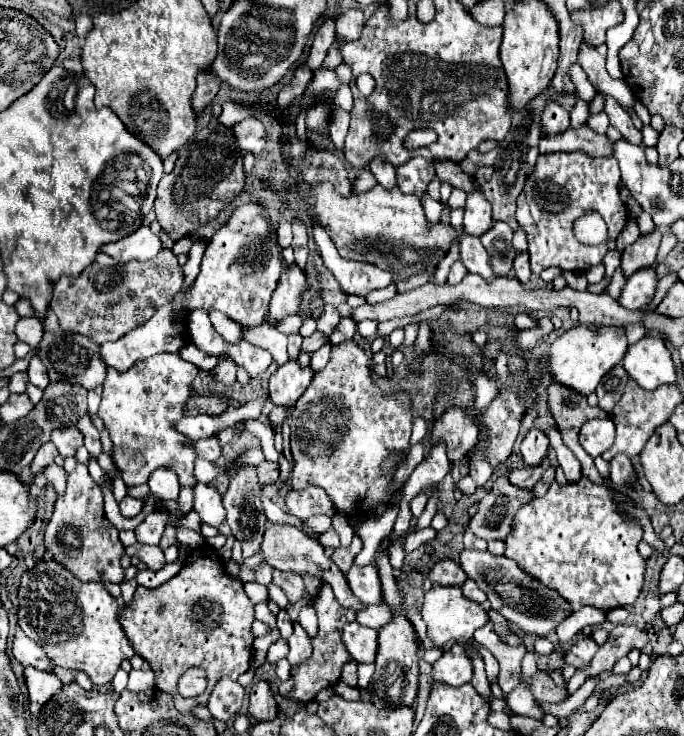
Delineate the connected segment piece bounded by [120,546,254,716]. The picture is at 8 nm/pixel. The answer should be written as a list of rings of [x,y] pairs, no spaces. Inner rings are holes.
[[[210,546],[194,548],[190,552],[188,560],[184,562],[182,570],[174,578],[164,582],[162,586],[158,586],[158,588],[138,586],[132,606],[126,604],[120,612],[120,624],[122,624],[128,640],[134,644],[136,654],[140,654],[152,666],[154,674],[156,674],[156,686],[174,696],[174,704],[176,704],[178,712],[182,712],[184,716],[192,716],[192,708],[196,708],[196,706],[208,706],[210,692],[214,690],[216,682],[222,676],[238,680],[238,676],[250,668],[252,640],[254,640],[252,632],[250,632],[252,622],[254,622],[254,604],[246,596],[242,582],[238,578],[232,578],[226,574],[220,556]],[[194,666],[206,670],[208,690],[196,698],[184,698],[176,692],[176,682],[186,670],[190,670]]]

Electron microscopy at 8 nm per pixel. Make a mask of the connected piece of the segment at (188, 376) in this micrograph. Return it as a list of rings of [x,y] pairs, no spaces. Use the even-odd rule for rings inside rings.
[[[156,354],[152,358],[136,362],[128,372],[118,372],[116,368],[108,368],[108,376],[104,382],[104,394],[102,404],[98,410],[98,416],[104,420],[106,430],[110,432],[110,438],[114,442],[114,462],[122,470],[122,478],[128,486],[146,484],[150,474],[158,468],[172,468],[180,480],[182,486],[194,486],[194,460],[198,458],[194,442],[190,436],[180,434],[176,430],[176,422],[186,416],[186,406],[192,396],[192,382],[198,376],[200,368],[192,362],[186,362],[180,354]]]

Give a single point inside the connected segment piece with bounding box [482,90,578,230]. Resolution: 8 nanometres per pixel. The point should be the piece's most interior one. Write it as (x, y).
(510, 171)

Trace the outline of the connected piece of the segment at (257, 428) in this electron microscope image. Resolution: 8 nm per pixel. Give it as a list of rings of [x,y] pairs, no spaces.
[[[248,418],[248,420],[244,422],[244,426],[246,426],[246,430],[250,430],[254,436],[260,438],[260,444],[262,444],[262,450],[264,450],[264,454],[266,454],[266,460],[278,462],[280,454],[278,454],[276,448],[274,448],[274,430],[268,428],[266,424],[258,422],[258,420],[252,420],[252,418]]]

